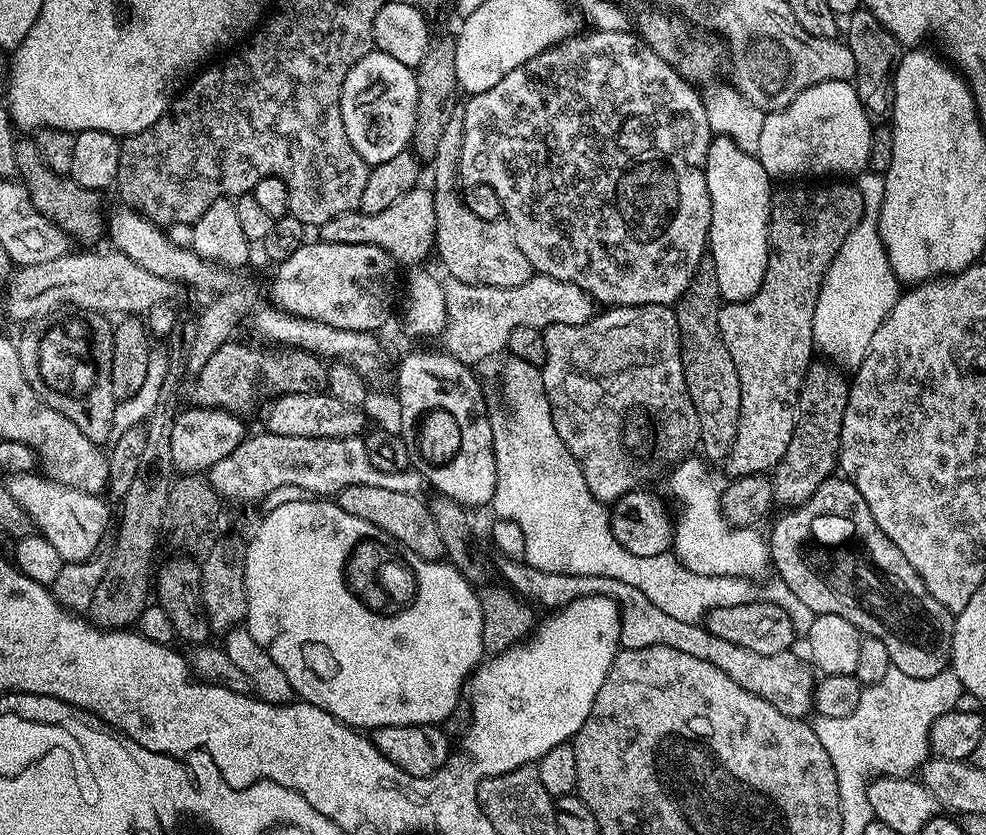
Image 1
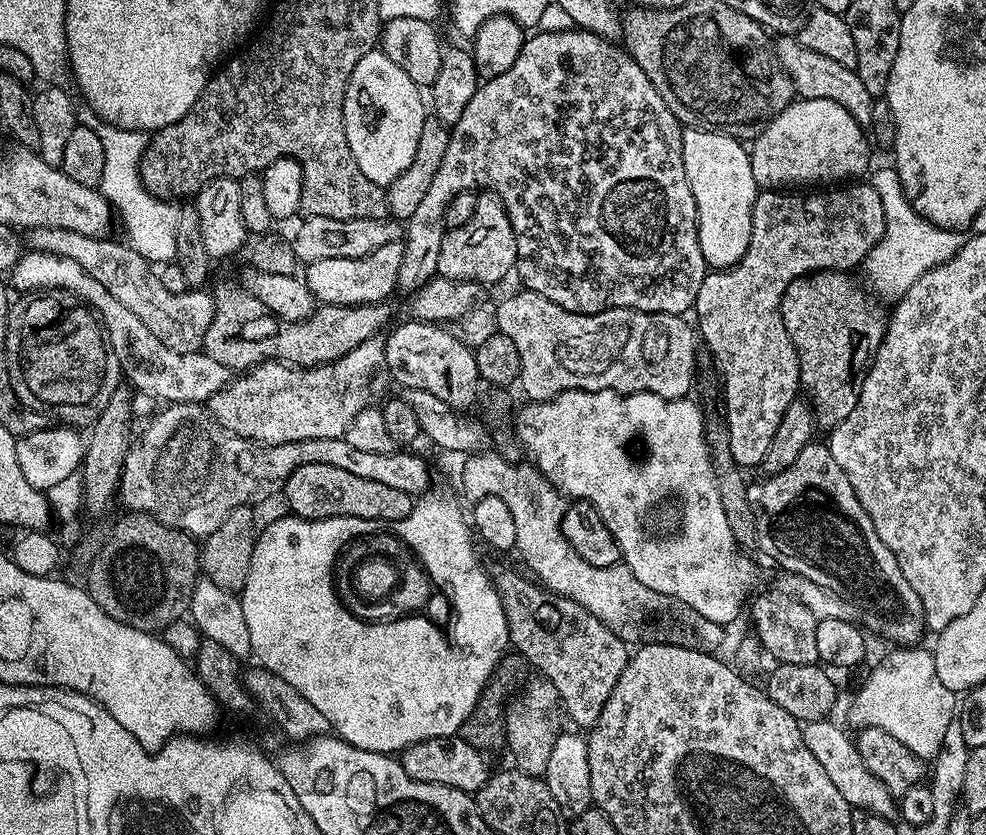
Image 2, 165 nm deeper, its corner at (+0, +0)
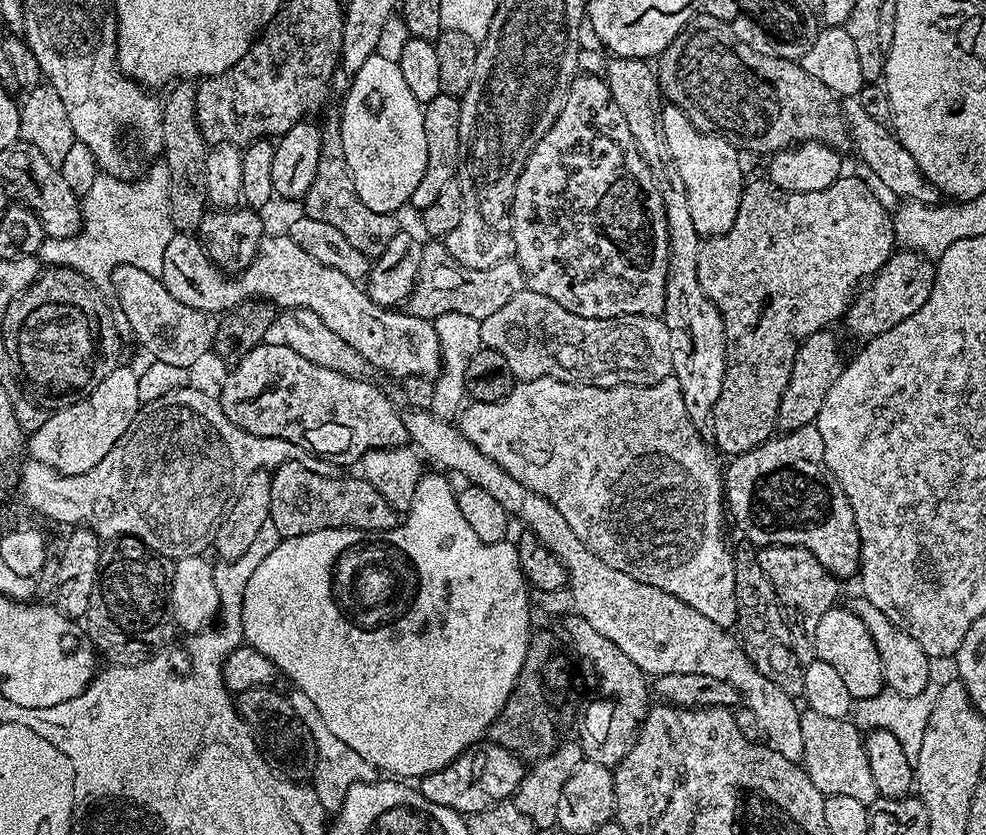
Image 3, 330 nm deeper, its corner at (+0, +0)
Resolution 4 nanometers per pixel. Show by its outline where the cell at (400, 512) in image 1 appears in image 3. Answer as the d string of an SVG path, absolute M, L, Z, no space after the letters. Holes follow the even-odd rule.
M286 462L272 472L268 518L281 538L329 529L385 532L398 523L396 509L363 476L314 474L314 470L306 470L298 462Z

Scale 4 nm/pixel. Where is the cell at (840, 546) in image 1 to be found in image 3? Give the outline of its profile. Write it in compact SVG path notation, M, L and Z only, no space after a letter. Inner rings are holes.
M807 424L794 432L773 435L765 444L731 457L727 462L728 468L726 464L722 472L726 506L730 511L730 520L744 531L743 539L747 543L753 546L781 544L805 548L837 578L844 578L847 572L861 571L862 525L842 482L838 482L826 462L822 434L815 424Z

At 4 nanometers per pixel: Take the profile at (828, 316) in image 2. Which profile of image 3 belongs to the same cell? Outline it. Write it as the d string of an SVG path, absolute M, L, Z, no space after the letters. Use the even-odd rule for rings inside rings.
M897 250L884 264L881 271L859 289L858 295L848 305L846 321L848 328L856 336L873 338L881 336L886 330L898 326L910 314L918 314L930 298L936 285L936 267L929 257L911 250Z

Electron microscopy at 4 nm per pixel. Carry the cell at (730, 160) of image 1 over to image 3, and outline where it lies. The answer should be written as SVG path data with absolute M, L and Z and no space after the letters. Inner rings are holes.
M665 107L662 126L670 158L682 178L682 186L686 186L694 230L698 230L701 238L723 236L726 230L730 230L730 226L734 226L746 187L744 168L740 165L741 153L732 141L725 140L723 136L695 128L681 108Z

